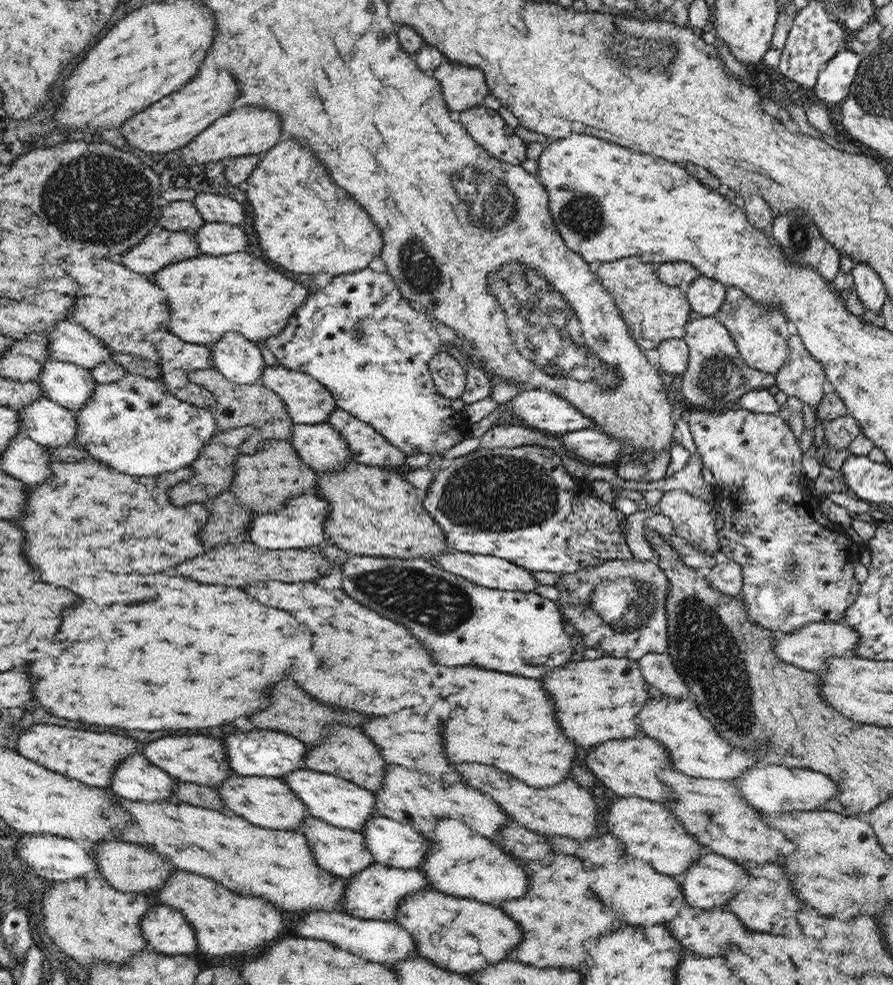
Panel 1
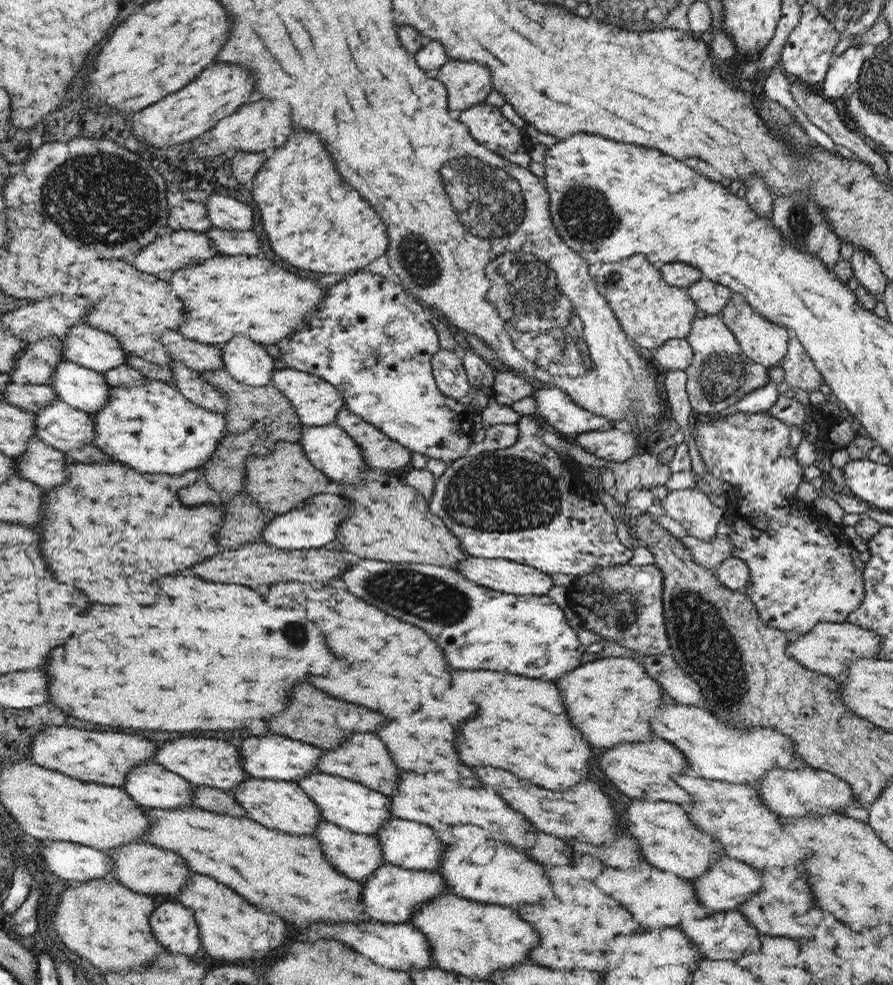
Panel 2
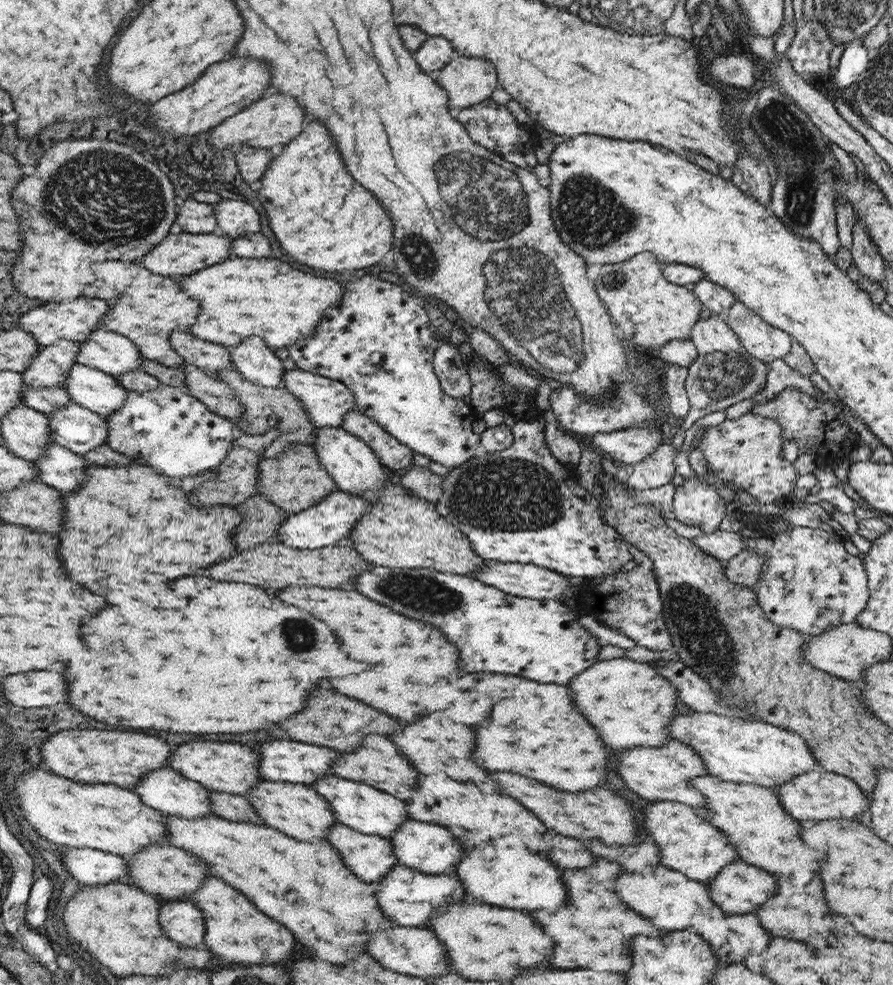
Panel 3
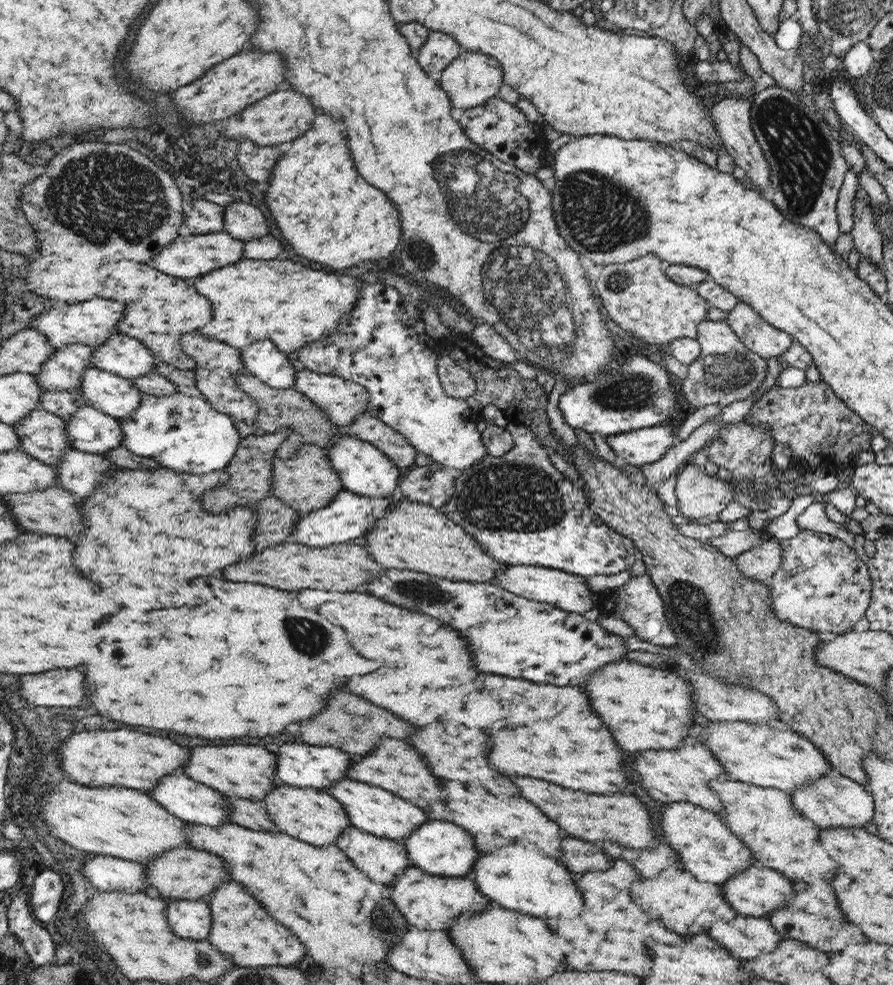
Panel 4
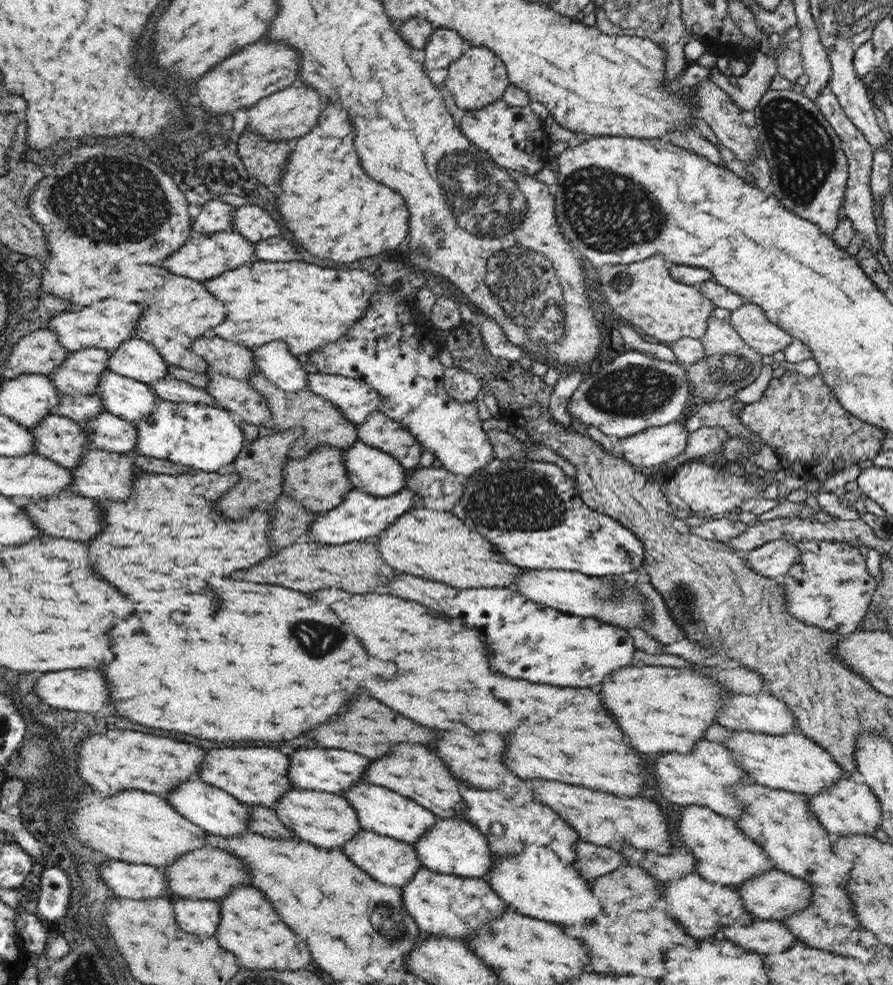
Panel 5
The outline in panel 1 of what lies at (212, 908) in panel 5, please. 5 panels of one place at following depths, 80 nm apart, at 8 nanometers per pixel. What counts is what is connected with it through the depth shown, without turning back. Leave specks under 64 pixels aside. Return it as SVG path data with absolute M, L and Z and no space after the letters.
M162 905L151 907L145 915L142 915L141 930L148 942L149 950L166 955L188 955L196 951L198 948L196 930L184 918L184 913Z

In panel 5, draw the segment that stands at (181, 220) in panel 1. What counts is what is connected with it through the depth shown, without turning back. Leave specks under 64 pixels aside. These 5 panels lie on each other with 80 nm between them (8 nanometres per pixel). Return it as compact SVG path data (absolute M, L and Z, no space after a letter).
M210 200L202 204L202 211L194 219L194 230L199 235L210 235L233 231L234 206L220 200Z

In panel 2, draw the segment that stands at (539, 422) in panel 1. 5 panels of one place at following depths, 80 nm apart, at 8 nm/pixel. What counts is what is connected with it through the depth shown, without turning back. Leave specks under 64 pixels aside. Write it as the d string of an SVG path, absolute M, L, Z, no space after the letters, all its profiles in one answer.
M538 388L534 390L534 393L529 398L533 398L536 401L536 412L532 416L538 418L540 422L551 426L551 430L562 437L567 438L568 436L575 436L576 434L590 432L592 430L605 431L612 429L612 426L614 426L614 422L610 422L610 420L606 420L602 416L596 416L596 414L582 408L566 392L562 392L560 388Z

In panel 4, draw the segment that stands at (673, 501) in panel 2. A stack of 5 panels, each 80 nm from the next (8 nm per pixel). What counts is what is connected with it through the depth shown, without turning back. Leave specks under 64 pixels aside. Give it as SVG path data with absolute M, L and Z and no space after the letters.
M687 463L677 473L675 485L675 495L678 498L678 507L675 512L688 518L689 523L698 526L720 522L721 512L734 501L733 481L721 480L715 476L708 476L704 471L704 466L696 466Z

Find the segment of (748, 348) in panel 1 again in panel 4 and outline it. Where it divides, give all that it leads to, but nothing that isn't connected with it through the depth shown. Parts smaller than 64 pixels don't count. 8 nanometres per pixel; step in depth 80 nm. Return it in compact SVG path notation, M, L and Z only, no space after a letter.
M739 303L724 320L738 338L752 351L766 360L783 355L793 338L766 321L745 303Z

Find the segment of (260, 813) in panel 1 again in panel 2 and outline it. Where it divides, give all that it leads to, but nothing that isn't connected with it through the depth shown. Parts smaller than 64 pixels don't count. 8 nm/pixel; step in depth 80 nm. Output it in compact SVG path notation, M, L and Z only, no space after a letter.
M247 777L245 782L241 782L237 788L232 788L230 792L247 812L248 818L275 831L296 836L302 834L314 836L315 830L324 819L315 800L295 781Z

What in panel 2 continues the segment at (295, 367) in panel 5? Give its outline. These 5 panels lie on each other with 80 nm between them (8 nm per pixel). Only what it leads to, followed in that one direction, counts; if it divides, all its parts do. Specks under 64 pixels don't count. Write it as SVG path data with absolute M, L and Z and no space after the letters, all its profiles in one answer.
M237 335L221 346L223 368L238 382L253 386L270 385L275 368L273 356L248 335Z

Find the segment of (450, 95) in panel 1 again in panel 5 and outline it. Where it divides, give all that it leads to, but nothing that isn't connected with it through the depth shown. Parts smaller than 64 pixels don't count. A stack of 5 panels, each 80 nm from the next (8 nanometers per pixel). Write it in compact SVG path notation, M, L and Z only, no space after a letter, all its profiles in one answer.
M482 46L471 47L449 66L449 73L445 80L445 86L450 90L456 106L467 110L484 108L505 94L505 90L511 84L505 61L493 50Z

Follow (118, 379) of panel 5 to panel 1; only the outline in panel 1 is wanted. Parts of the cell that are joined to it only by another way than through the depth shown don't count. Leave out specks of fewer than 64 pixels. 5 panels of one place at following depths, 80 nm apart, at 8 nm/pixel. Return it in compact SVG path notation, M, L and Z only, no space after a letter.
M51 359L43 363L40 378L32 380L42 390L42 397L68 408L78 411L92 400L97 381L89 369Z

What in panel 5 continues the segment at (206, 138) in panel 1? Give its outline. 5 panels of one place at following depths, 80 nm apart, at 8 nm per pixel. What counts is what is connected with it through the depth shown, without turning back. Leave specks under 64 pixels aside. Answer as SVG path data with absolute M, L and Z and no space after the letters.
M297 83L271 94L249 107L246 128L273 141L302 137L316 126L322 108L324 108L324 104L320 102L318 92L312 90L310 86Z

